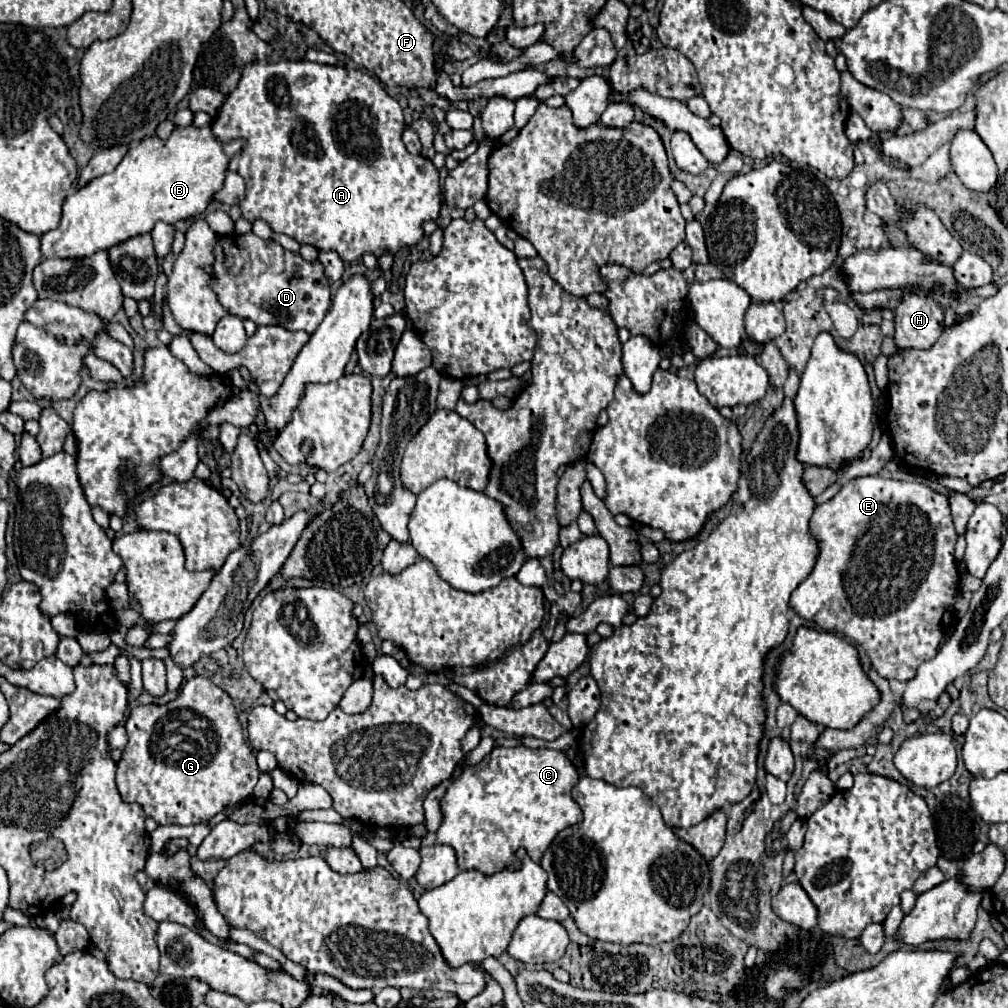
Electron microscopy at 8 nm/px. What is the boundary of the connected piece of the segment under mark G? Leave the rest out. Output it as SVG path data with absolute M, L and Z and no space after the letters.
M196 675L184 681L184 689L178 691L178 697L164 707L156 703L134 707L124 727L128 745L122 751L116 771L120 797L124 803L142 805L146 817L154 819L158 825L194 825L208 821L230 803L244 801L252 795L258 781L256 757L244 737L232 699L212 681Z

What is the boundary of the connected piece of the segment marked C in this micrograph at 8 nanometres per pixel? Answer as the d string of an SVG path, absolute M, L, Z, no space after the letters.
M494 747L480 763L468 765L464 773L446 789L440 799L442 823L436 831L436 845L448 845L456 851L460 871L480 871L494 875L504 869L516 871L522 867L518 849L524 849L534 863L540 863L544 851L550 847L554 837L582 819L580 807L570 797L574 783L578 781L576 767L568 761L564 751L554 749L530 749L530 747Z

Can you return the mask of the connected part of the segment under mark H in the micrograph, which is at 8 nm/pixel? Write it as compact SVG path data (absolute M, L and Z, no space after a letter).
M908 295L894 315L898 349L930 349L944 329L944 311L934 299L924 299L924 295Z

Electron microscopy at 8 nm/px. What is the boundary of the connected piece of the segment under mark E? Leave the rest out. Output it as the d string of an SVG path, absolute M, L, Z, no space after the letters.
M878 475L858 477L858 479L848 481L830 501L826 501L814 509L814 515L810 517L810 535L818 543L816 565L814 565L812 573L794 589L794 593L790 597L790 609L794 609L794 613L800 615L802 619L816 623L824 631L842 633L844 637L860 643L866 649L866 653L872 661L872 667L878 671L880 677L910 681L912 675L916 675L918 665L932 659L940 647L940 641L944 641L944 629L946 629L946 623L954 615L954 601L960 593L960 575L958 575L956 561L954 561L956 531L954 531L954 523L950 517L948 497L932 491L930 487L926 487L922 483L904 483L904 481L894 481L894 479L882 479Z

